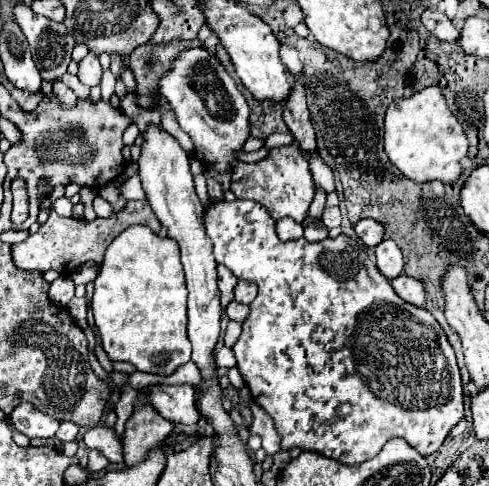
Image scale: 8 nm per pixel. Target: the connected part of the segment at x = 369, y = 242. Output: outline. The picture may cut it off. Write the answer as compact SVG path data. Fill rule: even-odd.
M363 218L355 224L355 232L357 236L363 240L365 246L375 248L381 240L383 240L383 226L371 218Z

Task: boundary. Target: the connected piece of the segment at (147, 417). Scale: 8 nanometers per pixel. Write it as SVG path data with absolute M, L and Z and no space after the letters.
M139 396L135 402L133 414L125 424L125 436L123 436L123 452L125 452L125 464L135 466L147 456L159 442L167 440L171 436L173 424L165 420L149 402L147 396Z

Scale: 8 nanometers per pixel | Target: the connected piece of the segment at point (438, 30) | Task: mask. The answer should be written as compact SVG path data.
M425 10L421 14L421 22L427 28L429 34L433 34L439 40L455 42L459 38L459 30L453 26L453 22L439 10Z

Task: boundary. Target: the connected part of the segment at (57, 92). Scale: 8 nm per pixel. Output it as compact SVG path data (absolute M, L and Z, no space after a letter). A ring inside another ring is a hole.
M55 82L52 91L52 93L59 99L59 103L63 108L72 109L75 107L75 99L77 100L77 97L63 82Z

